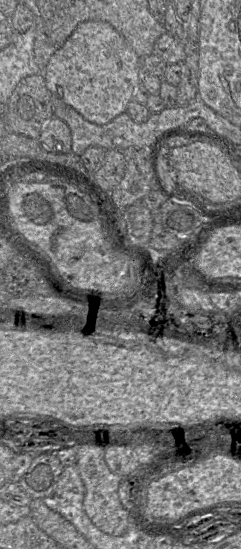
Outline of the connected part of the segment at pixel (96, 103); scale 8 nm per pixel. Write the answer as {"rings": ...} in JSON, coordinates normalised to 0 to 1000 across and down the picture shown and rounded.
{"rings":[[[349,38],[207,104],[178,129],[199,164],[369,222],[452,224],[523,204],[585,153],[589,107],[452,42]]]}

